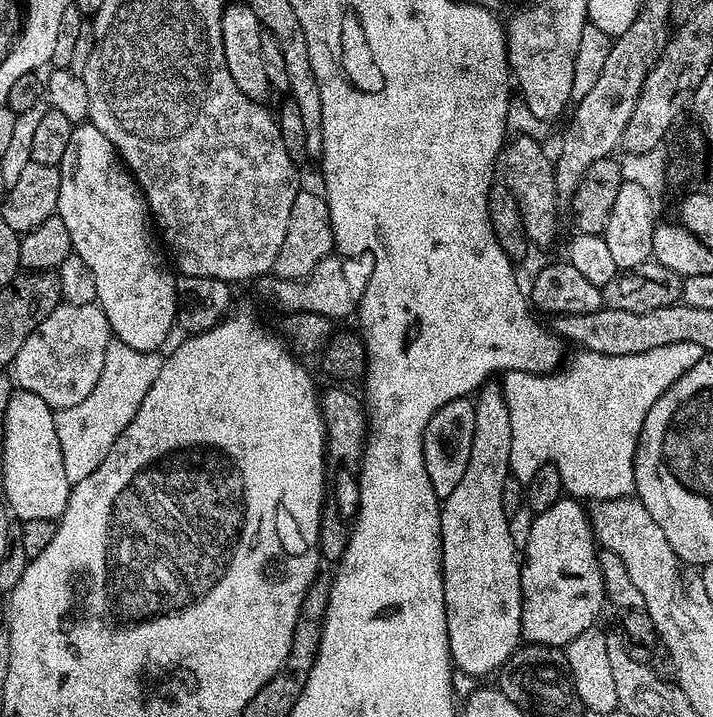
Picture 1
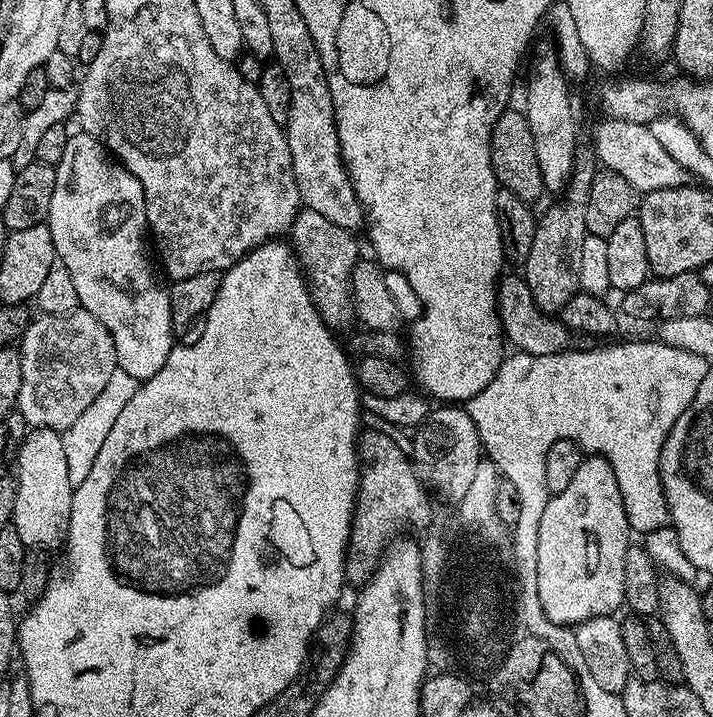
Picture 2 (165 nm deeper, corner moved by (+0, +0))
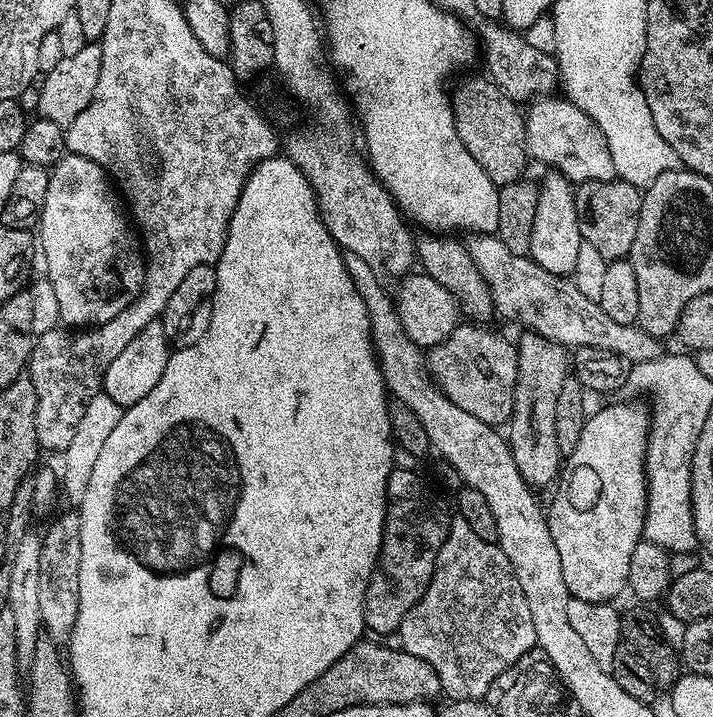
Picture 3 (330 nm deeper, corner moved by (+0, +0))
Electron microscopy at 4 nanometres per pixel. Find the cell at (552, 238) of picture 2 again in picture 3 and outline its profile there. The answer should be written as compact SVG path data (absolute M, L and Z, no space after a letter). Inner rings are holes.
M525 331L523 335L516 350L520 373L516 379L512 418L506 428L506 439L522 478L533 489L540 490L552 479L553 483L562 472L562 457L558 450L558 438L554 434L554 417L562 382L566 382L570 374L570 352L563 344L545 340L537 332Z

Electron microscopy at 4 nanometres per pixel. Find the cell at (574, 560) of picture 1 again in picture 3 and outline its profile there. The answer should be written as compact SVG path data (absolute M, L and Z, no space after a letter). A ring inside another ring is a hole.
M628 400L625 404L608 404L595 413L589 415L587 422L582 426L582 438L578 446L566 458L562 468L562 475L559 477L560 489L552 500L552 505L547 505L546 515L550 534L554 538L554 546L558 546L558 558L562 558L562 578L566 578L566 586L571 599L585 600L586 602L602 602L607 604L615 601L620 591L628 588L628 575L630 574L630 557L634 554L634 546L638 546L644 534L644 519L646 518L646 502L648 501L648 479L644 463L646 462L646 450L648 449L648 429L652 427L650 408L647 403L635 404Z

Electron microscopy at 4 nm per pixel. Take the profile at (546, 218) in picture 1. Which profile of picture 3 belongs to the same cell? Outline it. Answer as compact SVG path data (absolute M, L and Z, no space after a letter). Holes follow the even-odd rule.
M487 75L468 76L451 89L454 122L462 146L474 154L474 162L486 170L490 182L503 186L521 179L530 165L527 148L525 113L517 101L512 100Z

